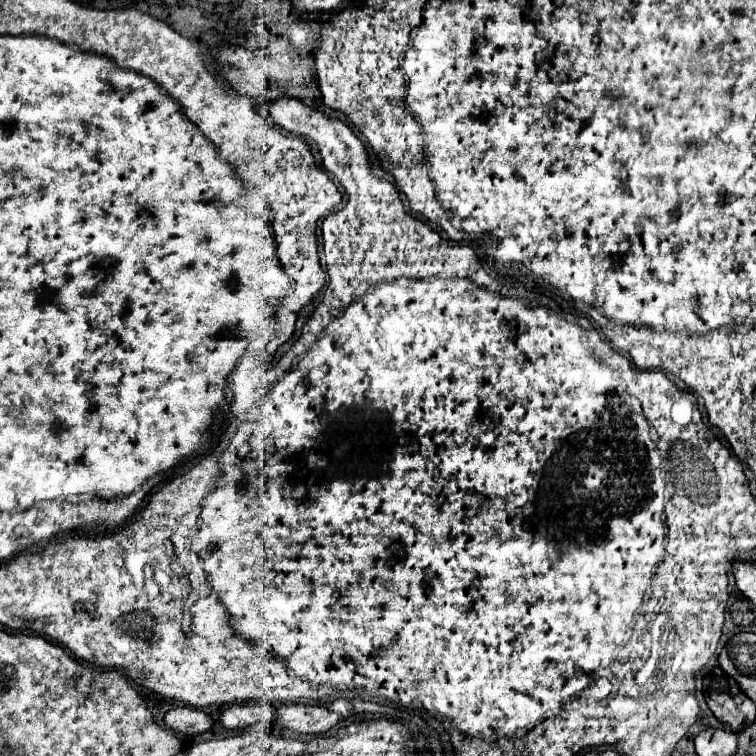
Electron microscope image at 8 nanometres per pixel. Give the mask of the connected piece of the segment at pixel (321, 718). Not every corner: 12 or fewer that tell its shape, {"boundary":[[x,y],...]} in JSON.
{"boundary":[[292,703],[274,725],[298,735],[322,735],[340,717],[328,707]]}

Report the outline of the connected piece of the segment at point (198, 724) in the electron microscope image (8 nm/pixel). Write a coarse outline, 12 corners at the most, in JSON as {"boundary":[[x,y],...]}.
{"boundary":[[176,707],[166,713],[168,727],[198,735],[212,719],[196,707]]}

